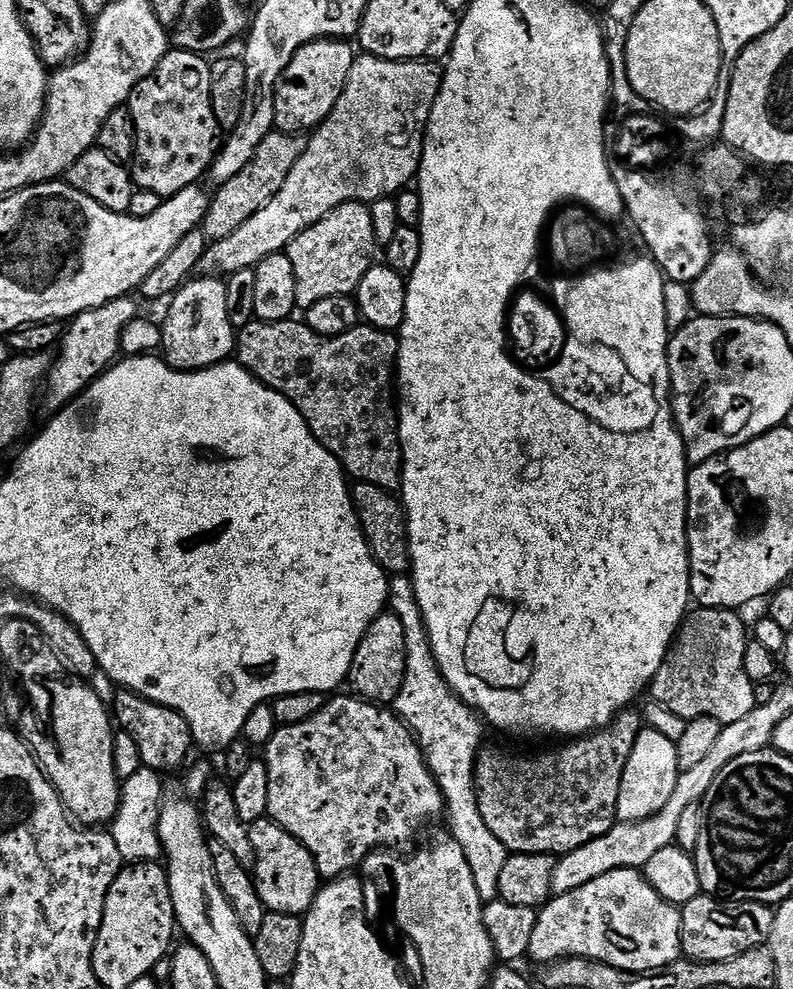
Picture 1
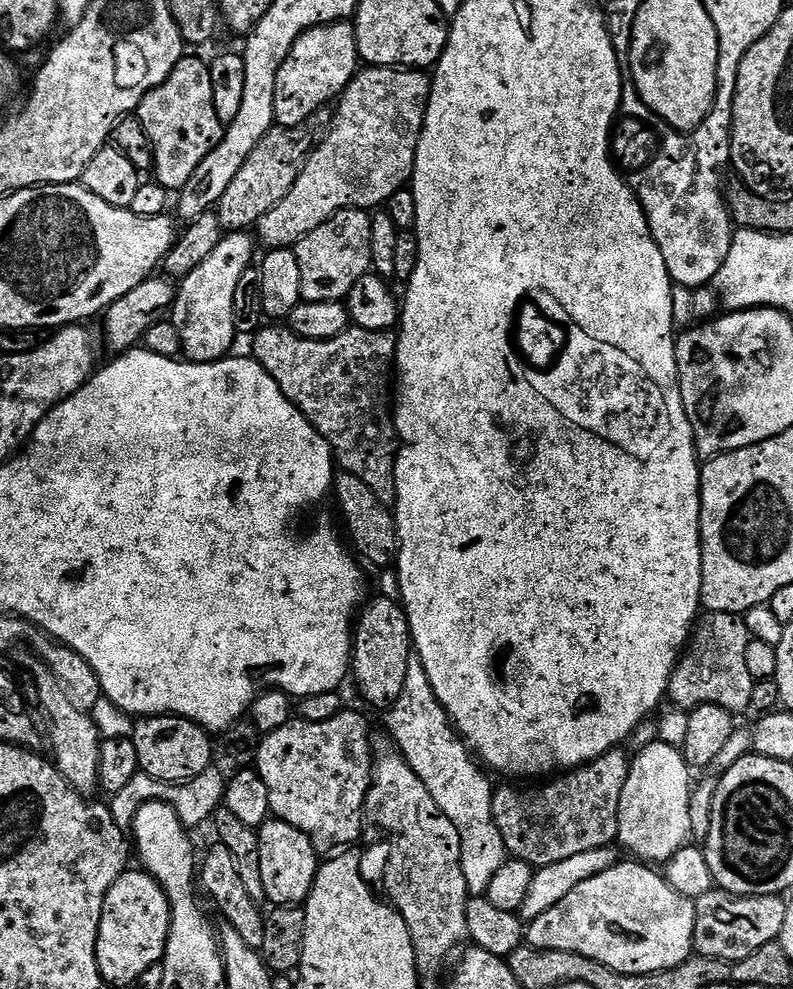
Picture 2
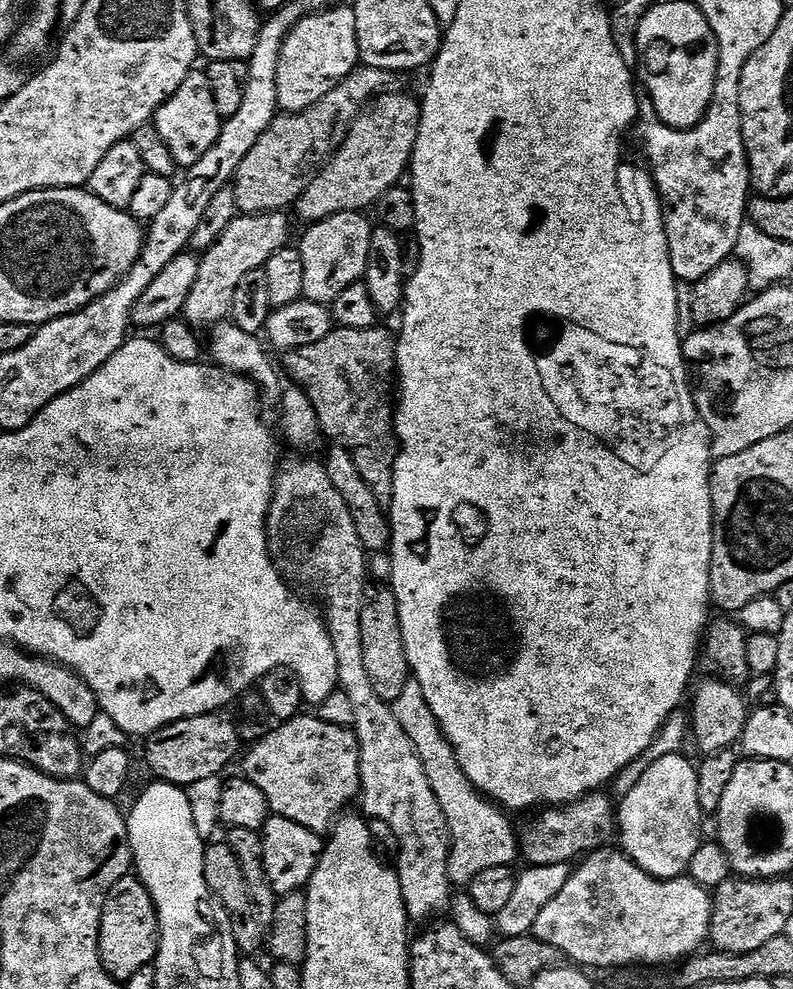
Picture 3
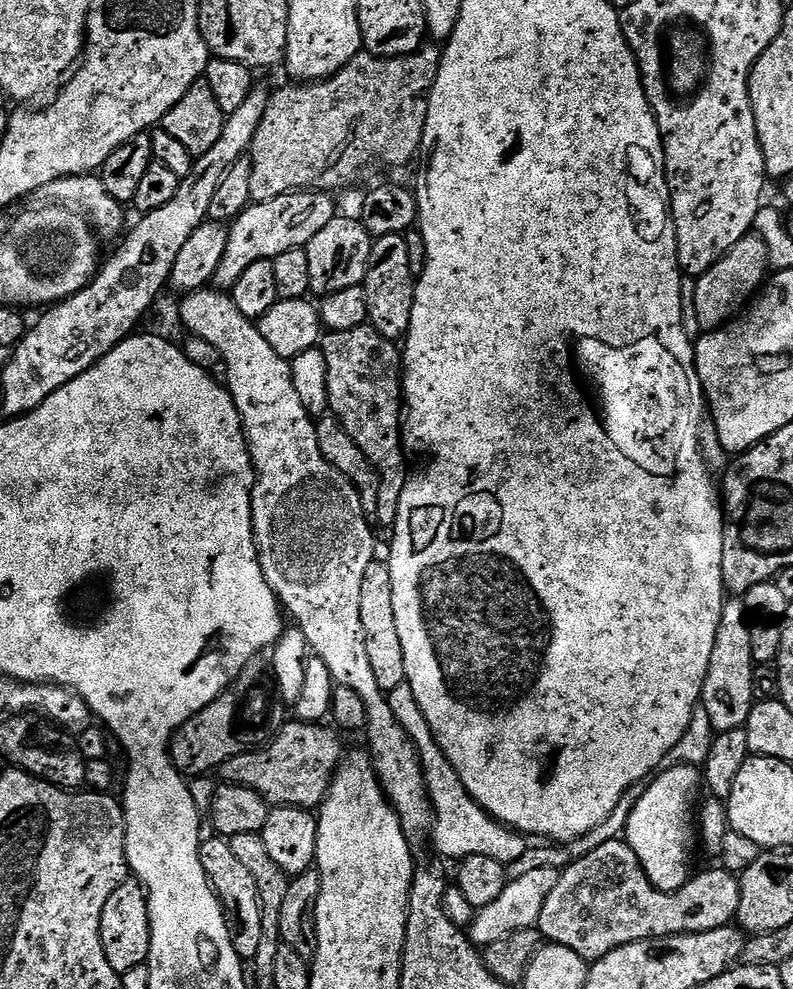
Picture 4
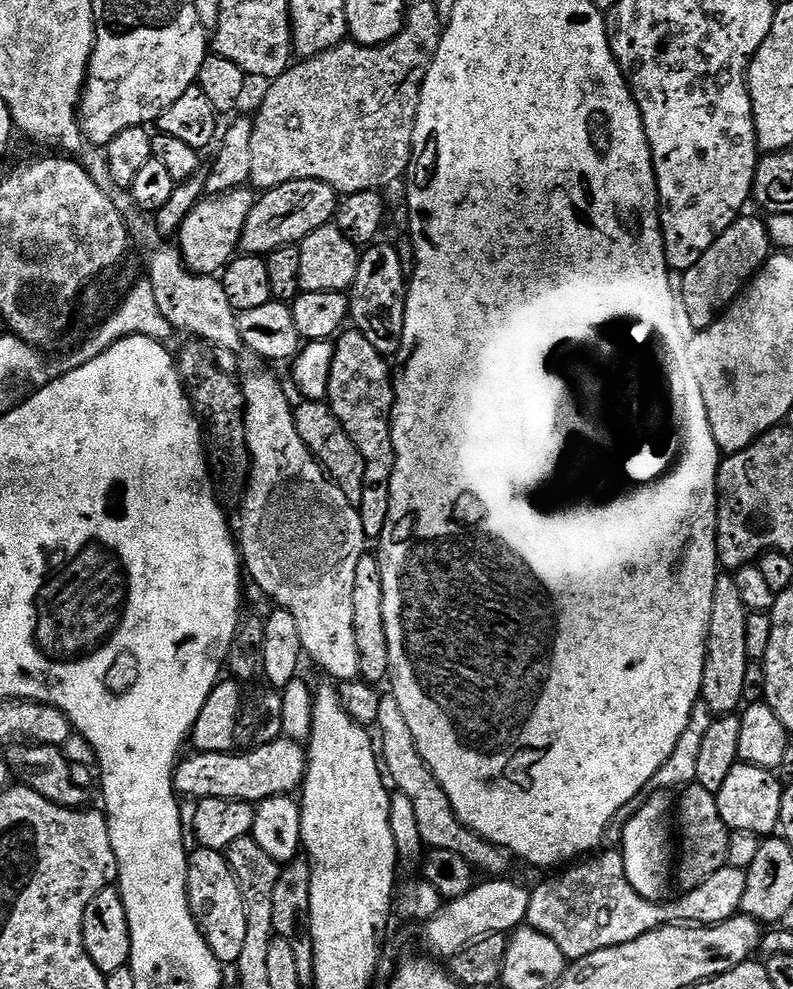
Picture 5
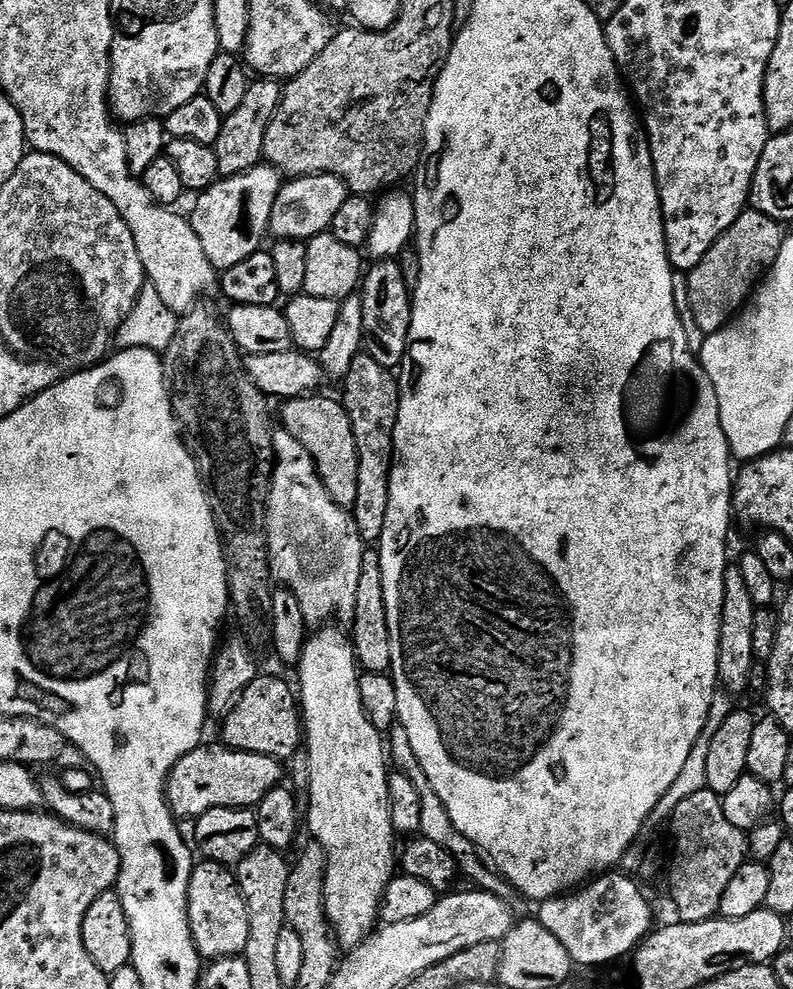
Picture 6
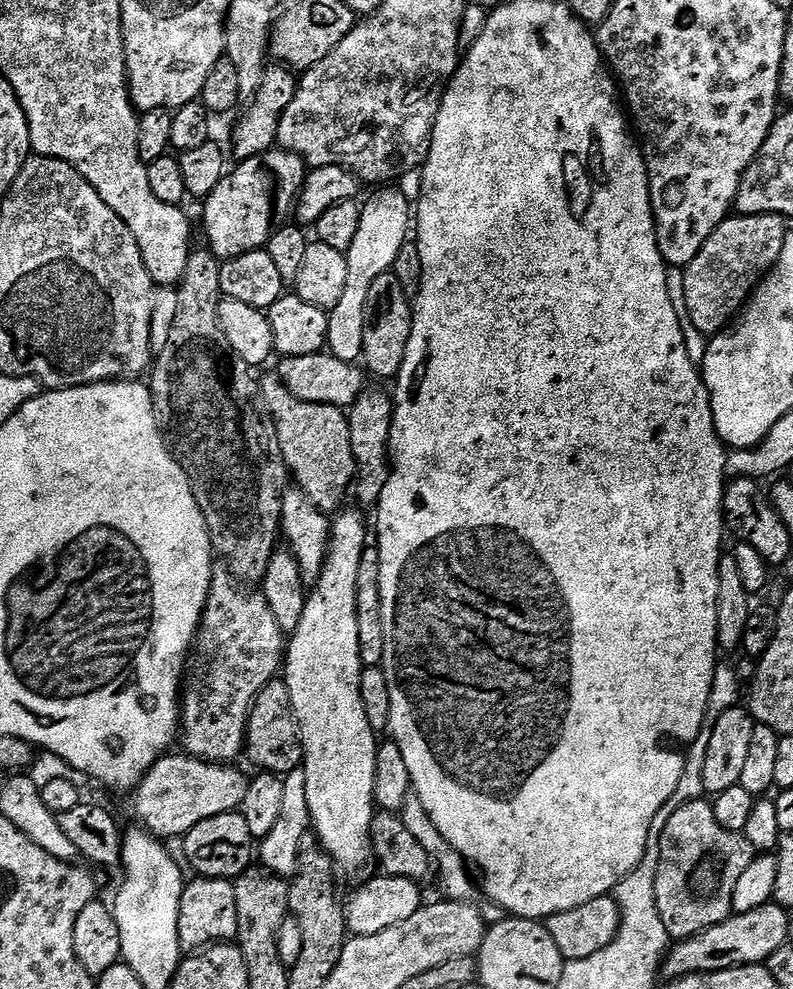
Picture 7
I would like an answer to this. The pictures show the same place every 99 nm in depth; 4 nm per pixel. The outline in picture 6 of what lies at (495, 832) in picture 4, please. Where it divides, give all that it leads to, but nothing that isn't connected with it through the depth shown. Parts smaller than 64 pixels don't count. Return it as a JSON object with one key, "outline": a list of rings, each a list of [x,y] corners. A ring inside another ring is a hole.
{"outline":[[[399,726],[393,727],[390,733],[390,760],[399,771],[405,772],[408,775],[410,782],[414,782],[414,786],[418,786],[418,794],[422,794],[420,832],[423,836],[430,838],[430,842],[438,842],[438,846],[446,849],[455,858],[461,873],[465,877],[468,875],[476,883],[473,885],[479,891],[494,894],[502,902],[506,902],[510,906],[516,906],[518,902],[521,903],[522,897],[517,892],[515,886],[509,880],[504,879],[499,872],[489,867],[485,857],[478,851],[476,845],[470,842],[470,838],[466,838],[456,829],[454,822],[450,822],[450,814],[446,814],[446,806],[442,806],[442,798],[438,798],[438,794],[434,794],[434,786],[430,786],[430,778],[426,778],[426,774],[414,754],[414,746],[410,746],[410,737],[407,736],[404,728]]]}

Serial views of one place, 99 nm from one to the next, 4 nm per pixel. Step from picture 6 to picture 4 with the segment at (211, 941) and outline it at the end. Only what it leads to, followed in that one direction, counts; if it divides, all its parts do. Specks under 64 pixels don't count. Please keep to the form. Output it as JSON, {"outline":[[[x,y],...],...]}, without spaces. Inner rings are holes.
{"outline":[[[224,838],[205,839],[200,845],[200,861],[202,870],[208,879],[208,885],[213,894],[224,907],[224,917],[232,930],[232,945],[241,960],[255,961],[258,954],[258,942],[262,934],[262,918],[260,917],[260,901],[256,899],[254,880],[250,878],[250,870],[238,862],[231,843]]]}

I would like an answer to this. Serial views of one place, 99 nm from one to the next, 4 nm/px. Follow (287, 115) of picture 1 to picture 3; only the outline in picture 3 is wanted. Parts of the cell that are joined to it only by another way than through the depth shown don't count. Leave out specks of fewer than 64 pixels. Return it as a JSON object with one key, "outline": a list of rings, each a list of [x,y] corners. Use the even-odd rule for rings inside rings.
{"outline":[[[333,6],[301,16],[282,42],[282,50],[276,59],[277,109],[287,114],[309,108],[314,102],[330,94],[330,90],[334,90],[334,86],[345,80],[360,63],[355,7]]]}

